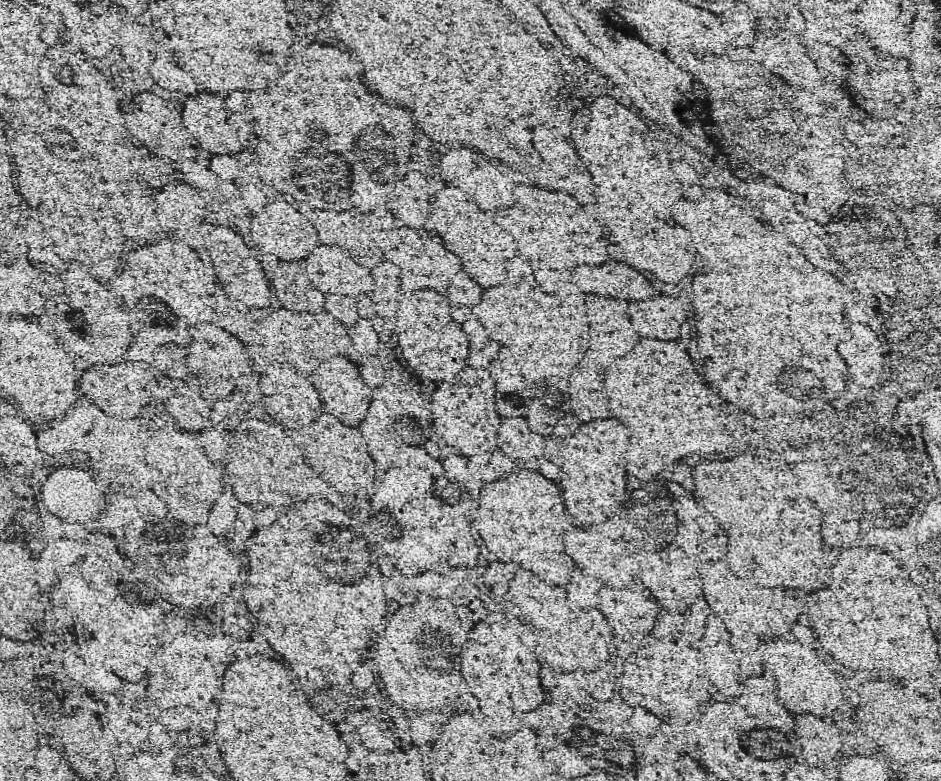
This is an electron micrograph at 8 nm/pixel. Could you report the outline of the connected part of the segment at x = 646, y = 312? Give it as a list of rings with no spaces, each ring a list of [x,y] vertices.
[[[662,295],[648,301],[632,301],[630,319],[640,339],[654,337],[660,341],[676,341],[686,315],[674,297]]]

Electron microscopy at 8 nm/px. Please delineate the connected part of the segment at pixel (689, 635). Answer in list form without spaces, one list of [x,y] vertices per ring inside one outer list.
[[[700,593],[700,595],[694,599],[694,605],[692,605],[690,615],[684,619],[684,625],[682,625],[682,631],[680,631],[682,639],[684,639],[688,645],[696,647],[698,641],[700,641],[700,637],[702,637],[702,633],[704,633],[704,629],[706,629],[706,625],[708,625],[708,617],[712,617],[712,615],[714,615],[714,613],[712,613],[710,605],[706,603],[704,593]]]

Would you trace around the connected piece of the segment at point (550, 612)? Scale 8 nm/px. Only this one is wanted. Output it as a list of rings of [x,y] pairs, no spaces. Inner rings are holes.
[[[520,567],[508,585],[508,593],[528,621],[528,625],[540,635],[542,645],[546,649],[546,661],[552,671],[590,673],[592,669],[598,669],[610,659],[610,649],[614,647],[616,639],[610,625],[592,607],[580,611],[570,609],[566,603],[564,587],[552,587],[538,579],[532,571]]]

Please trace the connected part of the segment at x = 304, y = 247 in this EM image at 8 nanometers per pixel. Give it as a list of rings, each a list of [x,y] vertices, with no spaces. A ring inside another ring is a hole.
[[[270,201],[264,209],[260,209],[258,213],[252,215],[252,223],[250,223],[250,231],[256,239],[256,243],[260,245],[258,249],[264,255],[270,255],[274,259],[280,261],[300,261],[304,259],[316,245],[318,235],[316,231],[310,227],[308,221],[304,221],[296,209],[292,209],[290,205],[282,203],[282,201]]]

